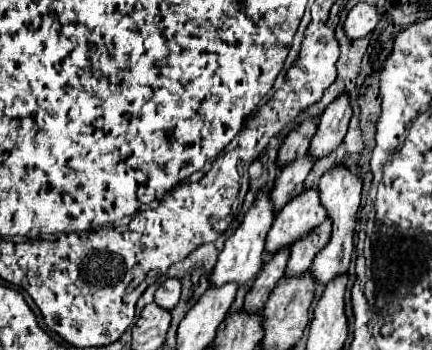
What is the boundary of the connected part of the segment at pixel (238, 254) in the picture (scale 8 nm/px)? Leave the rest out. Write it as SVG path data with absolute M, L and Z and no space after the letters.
M260 190L254 206L248 210L240 228L230 238L226 238L224 250L218 254L216 266L210 274L210 286L218 288L228 282L234 282L238 286L246 286L246 282L250 282L258 276L258 272L264 264L264 240L266 240L266 234L268 234L272 222L274 222L274 208L270 202L270 194L268 194L268 190Z

